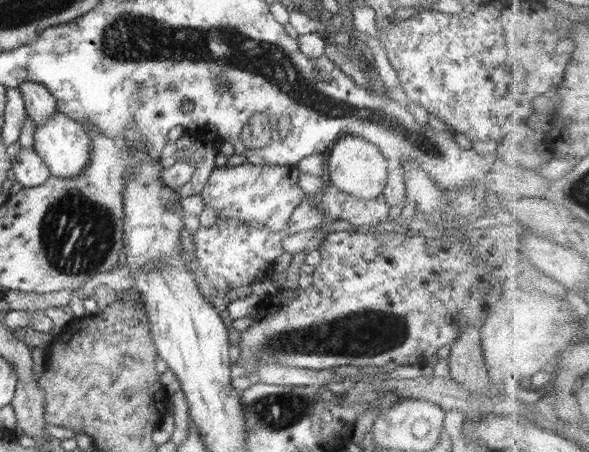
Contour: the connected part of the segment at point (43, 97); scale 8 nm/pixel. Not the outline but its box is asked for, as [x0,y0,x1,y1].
[18,81,58,128]

